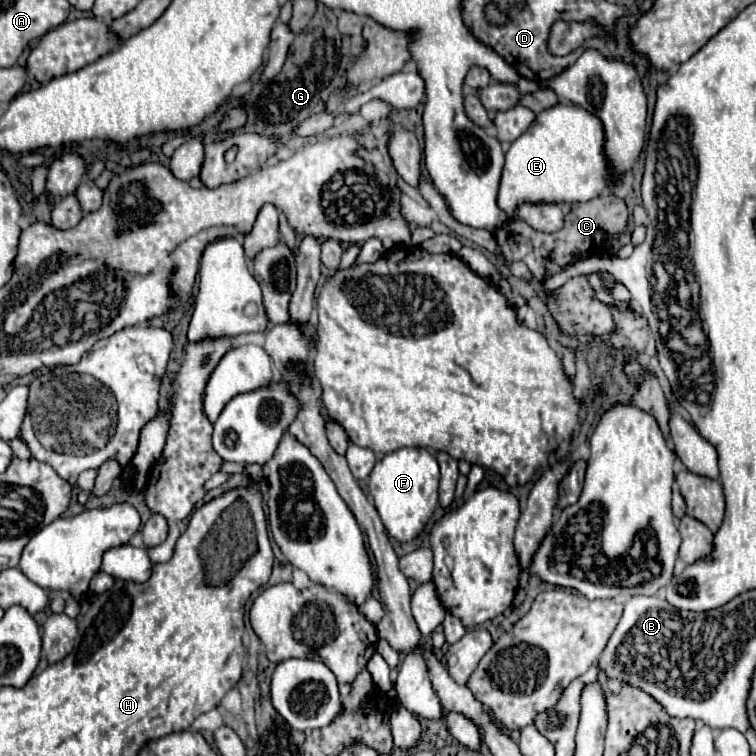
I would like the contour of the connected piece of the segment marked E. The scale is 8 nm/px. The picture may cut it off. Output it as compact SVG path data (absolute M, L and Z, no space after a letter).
M572 105L552 107L550 111L542 111L536 121L528 127L524 135L520 135L506 153L506 165L502 171L500 181L500 193L498 193L498 205L508 215L508 219L516 217L516 209L522 203L586 203L598 195L602 195L608 189L608 181L604 181L604 173L608 171L608 163L602 151L604 143L604 131L598 117L590 115L588 111Z

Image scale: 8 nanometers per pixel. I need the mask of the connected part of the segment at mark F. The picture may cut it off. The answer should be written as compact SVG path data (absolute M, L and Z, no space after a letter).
M402 447L376 461L370 473L368 487L370 495L374 497L378 515L392 539L408 543L424 531L426 523L430 521L438 505L438 481L440 481L438 461L426 449Z

